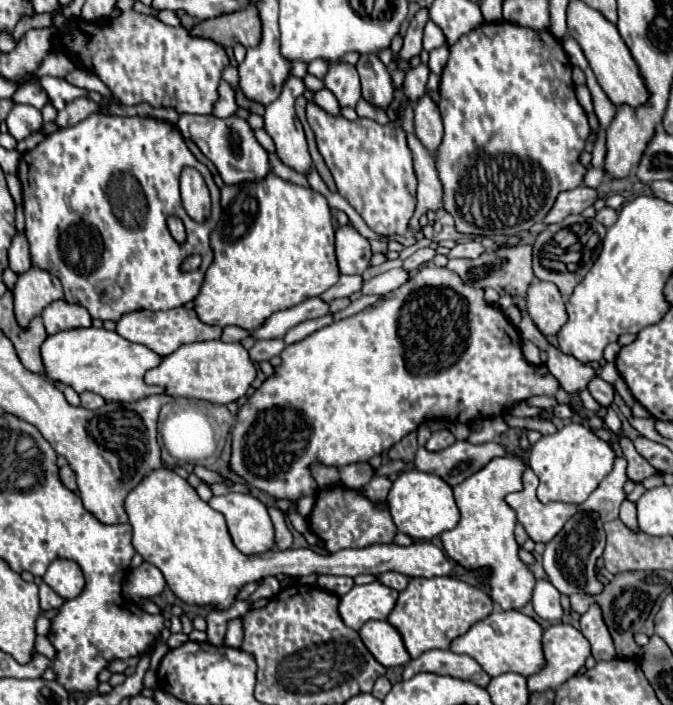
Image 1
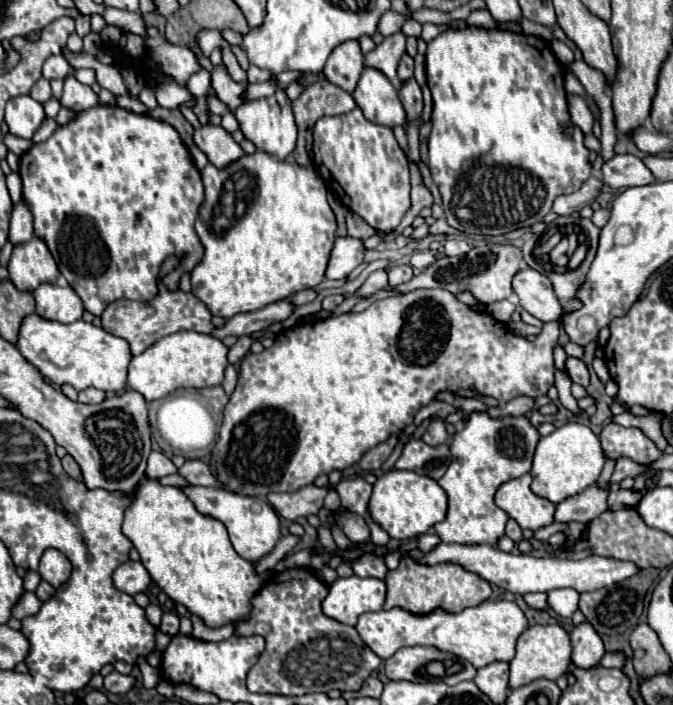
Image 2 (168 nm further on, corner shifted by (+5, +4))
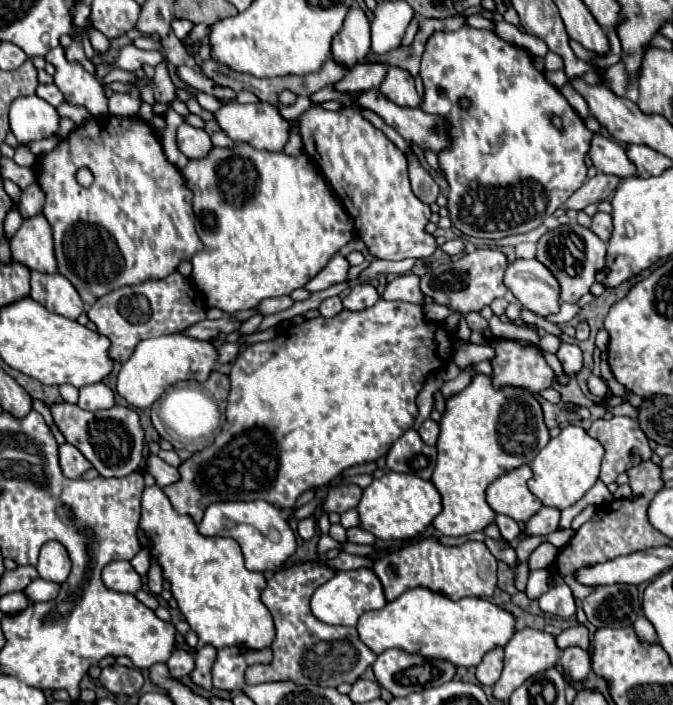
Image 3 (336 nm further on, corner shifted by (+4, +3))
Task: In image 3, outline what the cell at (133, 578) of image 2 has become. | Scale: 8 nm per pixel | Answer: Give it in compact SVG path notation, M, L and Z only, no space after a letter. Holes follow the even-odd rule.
M118 560L118 562L110 562L104 572L102 572L102 580L110 590L116 592L128 592L128 594L136 594L142 588L142 578L140 574L132 568L130 562Z

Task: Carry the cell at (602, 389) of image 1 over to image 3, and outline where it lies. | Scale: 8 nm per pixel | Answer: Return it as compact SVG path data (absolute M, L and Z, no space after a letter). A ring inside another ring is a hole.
M562 342L556 356L566 374L578 374L582 370L582 350L578 346Z

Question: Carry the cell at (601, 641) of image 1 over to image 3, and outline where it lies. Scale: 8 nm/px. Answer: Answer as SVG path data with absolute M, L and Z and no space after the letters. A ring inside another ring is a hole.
M570 646L562 652L560 664L568 674L572 674L574 682L582 682L590 672L590 654L580 646Z

